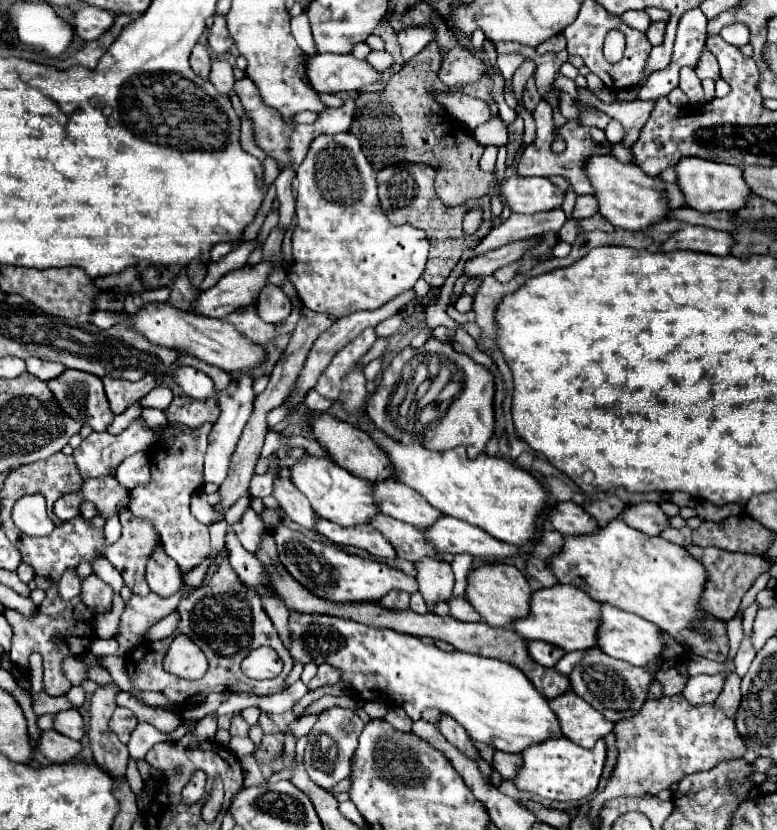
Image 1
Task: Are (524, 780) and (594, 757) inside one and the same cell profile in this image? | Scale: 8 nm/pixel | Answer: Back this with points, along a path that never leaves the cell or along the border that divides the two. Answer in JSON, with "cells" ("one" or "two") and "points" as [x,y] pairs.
{"cells":"one","points":[[564,781]]}

